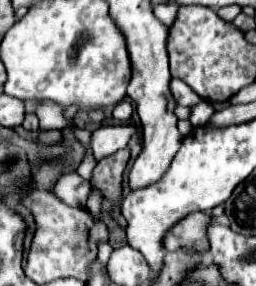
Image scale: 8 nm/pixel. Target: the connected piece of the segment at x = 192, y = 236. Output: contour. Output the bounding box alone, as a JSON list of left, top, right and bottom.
[163,212,211,252]

